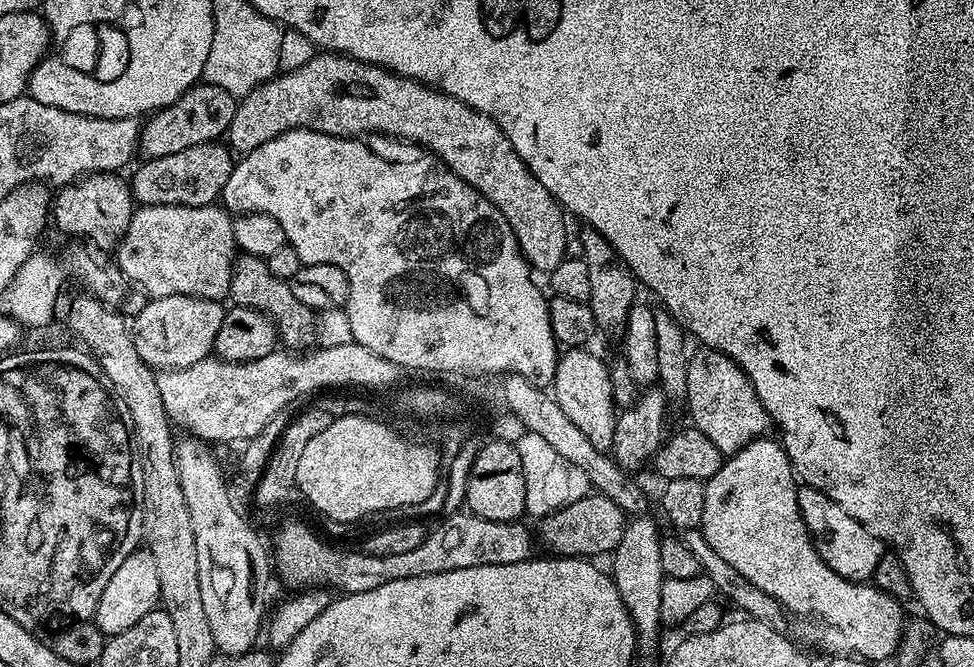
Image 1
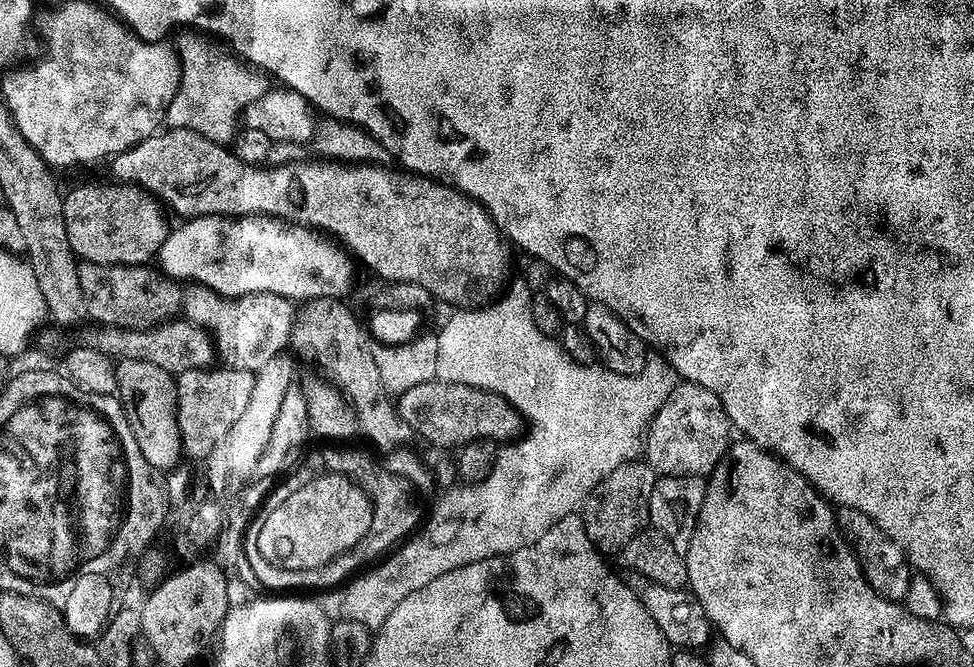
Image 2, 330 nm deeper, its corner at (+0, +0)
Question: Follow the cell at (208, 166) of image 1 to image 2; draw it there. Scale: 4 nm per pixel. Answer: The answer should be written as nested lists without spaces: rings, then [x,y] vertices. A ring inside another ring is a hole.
[[[107,182],[108,184],[80,184],[67,189],[64,196],[64,221],[70,246],[81,261],[90,260],[96,264],[145,264],[159,253],[162,242],[166,242],[170,223],[160,209],[157,197],[147,188],[135,182]]]

